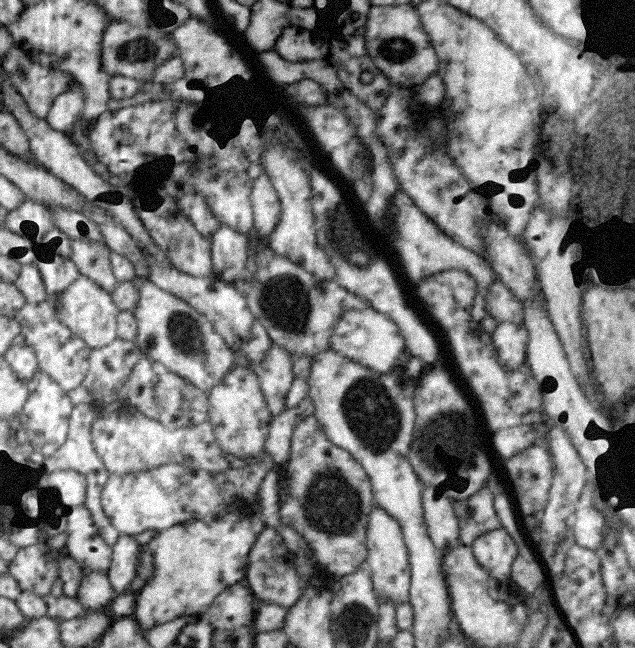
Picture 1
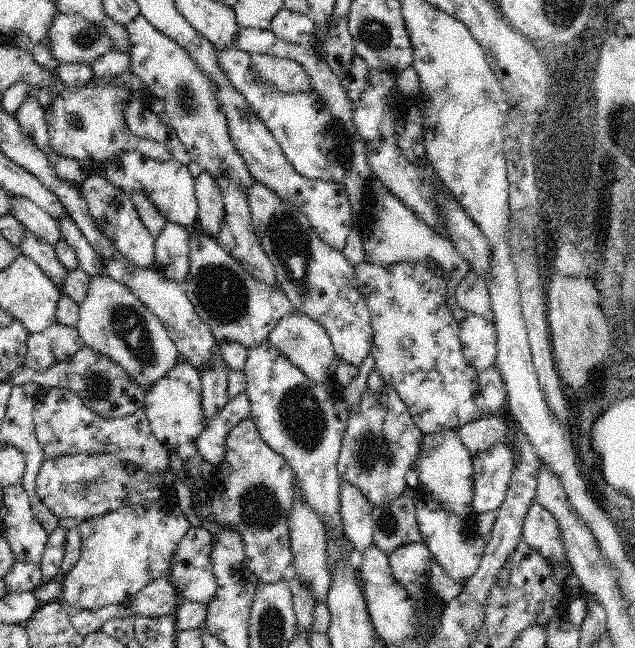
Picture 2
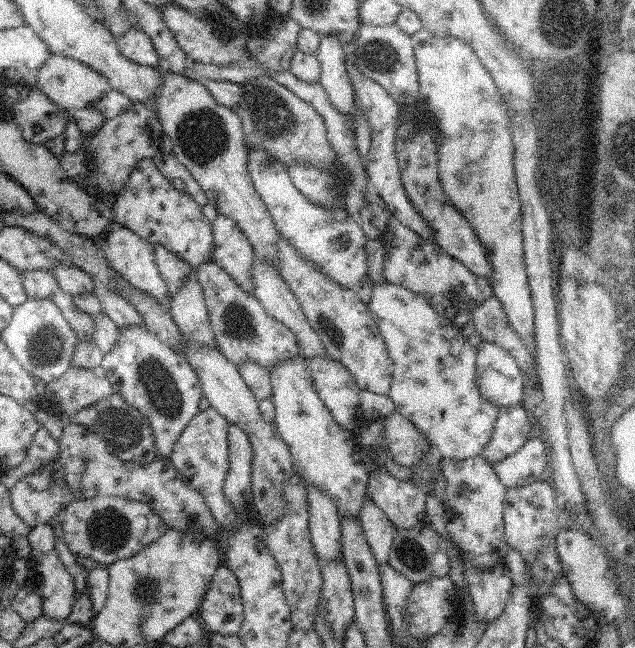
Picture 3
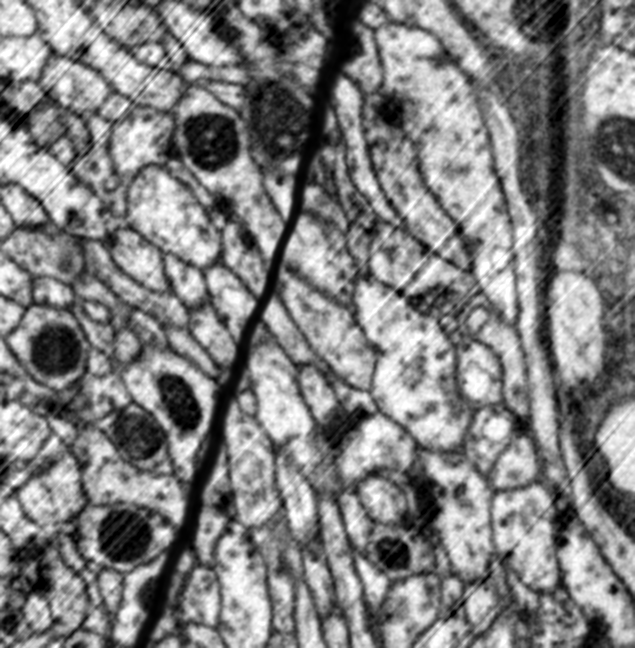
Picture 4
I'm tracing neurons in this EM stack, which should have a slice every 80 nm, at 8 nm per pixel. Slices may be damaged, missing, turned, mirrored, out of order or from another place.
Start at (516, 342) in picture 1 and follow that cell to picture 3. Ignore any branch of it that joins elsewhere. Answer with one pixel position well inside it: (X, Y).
(500, 379)

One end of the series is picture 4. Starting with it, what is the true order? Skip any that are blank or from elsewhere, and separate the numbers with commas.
4, 3, 2, 1

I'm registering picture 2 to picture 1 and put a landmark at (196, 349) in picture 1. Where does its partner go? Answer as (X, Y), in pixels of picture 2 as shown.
(140, 337)

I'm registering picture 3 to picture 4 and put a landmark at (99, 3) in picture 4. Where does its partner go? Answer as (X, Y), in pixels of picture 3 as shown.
(87, 0)

